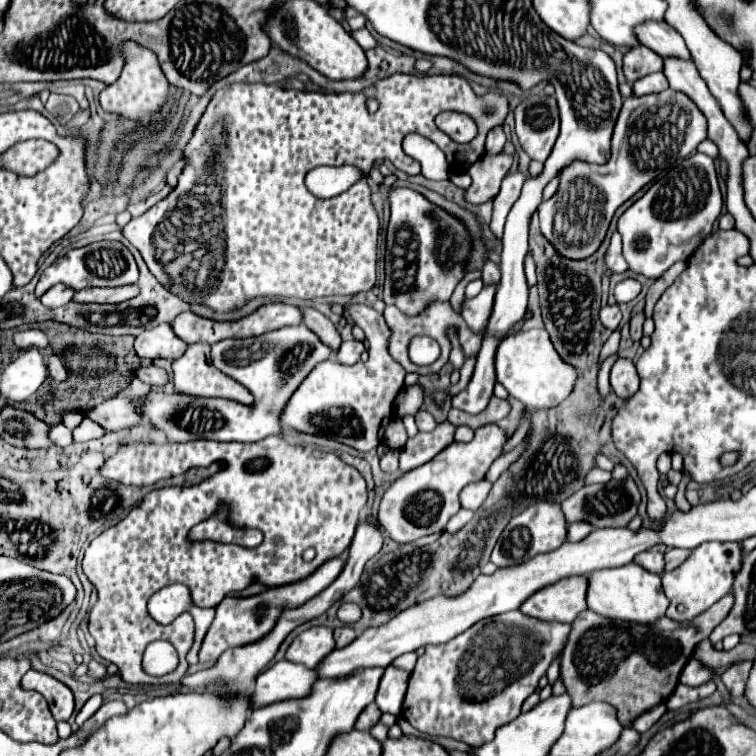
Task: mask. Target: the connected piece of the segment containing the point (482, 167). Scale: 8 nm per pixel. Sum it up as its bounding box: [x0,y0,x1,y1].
[465,153,513,205]

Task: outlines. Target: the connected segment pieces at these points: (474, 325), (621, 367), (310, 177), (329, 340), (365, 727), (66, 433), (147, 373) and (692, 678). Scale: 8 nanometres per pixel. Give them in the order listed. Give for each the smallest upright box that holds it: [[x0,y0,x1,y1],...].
[[461,285,497,331],[611,357,639,399],[307,165,361,199],[301,307,341,351],[355,703,381,731],[49,425,73,447],[135,365,167,387],[681,659,711,687]]

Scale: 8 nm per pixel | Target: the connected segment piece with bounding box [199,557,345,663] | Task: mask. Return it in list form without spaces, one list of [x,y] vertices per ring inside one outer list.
[[[335,557],[335,559],[329,559],[327,563],[323,563],[311,577],[307,577],[307,579],[303,579],[299,583],[277,587],[277,589],[267,589],[267,591],[263,591],[263,593],[255,595],[255,597],[247,597],[247,599],[225,597],[219,603],[219,607],[215,609],[215,619],[213,619],[213,623],[211,623],[207,635],[205,635],[203,647],[199,651],[199,661],[201,663],[217,661],[223,651],[227,651],[231,647],[241,647],[241,645],[253,643],[253,641],[265,637],[275,627],[275,623],[277,623],[283,609],[299,607],[305,601],[309,601],[311,597],[315,597],[317,593],[321,593],[325,587],[329,587],[339,577],[343,567],[345,567],[345,561]]]

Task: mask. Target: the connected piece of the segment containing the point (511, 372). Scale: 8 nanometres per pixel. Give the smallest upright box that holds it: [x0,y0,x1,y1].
[495,329,575,411]

